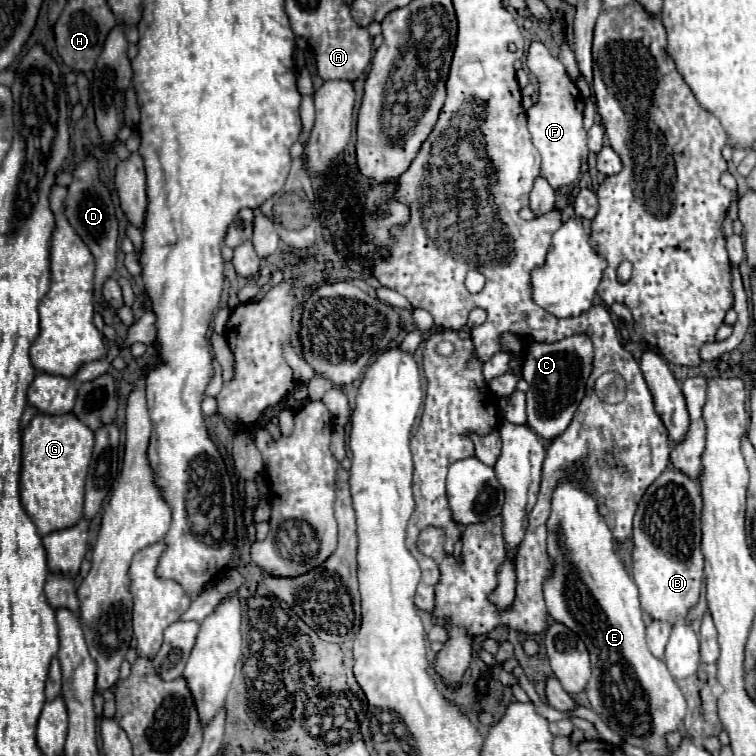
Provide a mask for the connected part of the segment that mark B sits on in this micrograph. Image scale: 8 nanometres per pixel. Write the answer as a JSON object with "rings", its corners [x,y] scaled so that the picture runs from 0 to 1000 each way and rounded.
{"rings":[[[881,620],[844,665],[836,708],[836,763],[847,782],[849,806],[862,819],[892,821],[923,798],[931,758],[931,734],[926,726],[929,671],[926,642],[894,620]]]}

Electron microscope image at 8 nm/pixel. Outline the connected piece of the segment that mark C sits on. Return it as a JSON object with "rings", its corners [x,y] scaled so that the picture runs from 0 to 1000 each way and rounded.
{"rings":[[[757,443],[735,454],[701,454],[696,478],[690,485],[693,504],[698,507],[696,536],[698,536],[698,565],[712,573],[712,578],[730,583],[749,570],[754,562],[770,525],[775,501],[783,493],[783,451],[778,443]]]}

